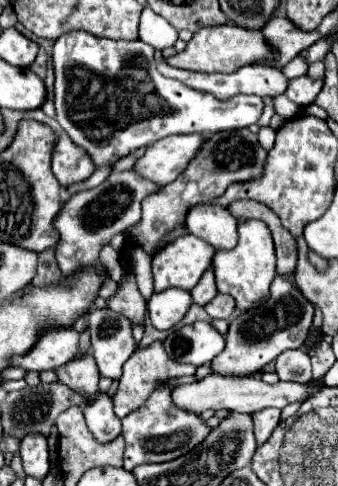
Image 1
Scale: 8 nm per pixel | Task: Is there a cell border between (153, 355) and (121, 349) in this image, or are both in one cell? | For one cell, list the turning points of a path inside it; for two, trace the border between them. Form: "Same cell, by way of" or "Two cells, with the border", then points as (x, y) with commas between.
Two cells, with the border (119, 381), (123, 374), (123, 365), (128, 361), (128, 358), (132, 356), (132, 354), (137, 350), (137, 348)

